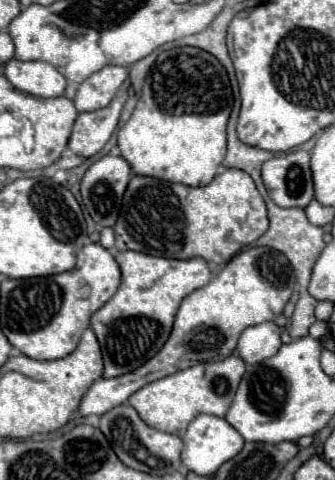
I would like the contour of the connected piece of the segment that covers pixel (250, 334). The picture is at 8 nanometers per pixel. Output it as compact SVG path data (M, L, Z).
M265 321L241 333L237 353L245 363L261 363L263 359L273 357L273 353L277 353L279 347L281 347L281 327L277 327L273 321Z

